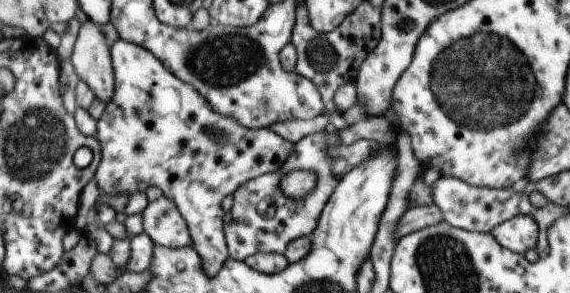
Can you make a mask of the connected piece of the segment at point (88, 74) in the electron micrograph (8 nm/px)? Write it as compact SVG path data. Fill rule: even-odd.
M83 18L73 47L73 54L71 54L70 58L77 76L85 84L89 84L89 88L95 92L96 98L101 98L101 100L109 103L116 92L116 76L112 58L112 46L106 43L105 35L100 27L100 25L93 23L91 20Z

